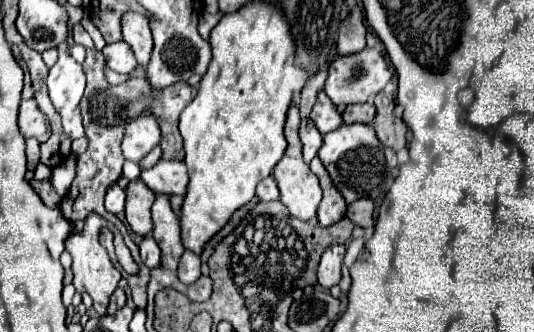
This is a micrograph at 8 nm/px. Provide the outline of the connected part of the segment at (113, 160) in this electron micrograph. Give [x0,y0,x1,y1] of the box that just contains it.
[61,23,197,309]

